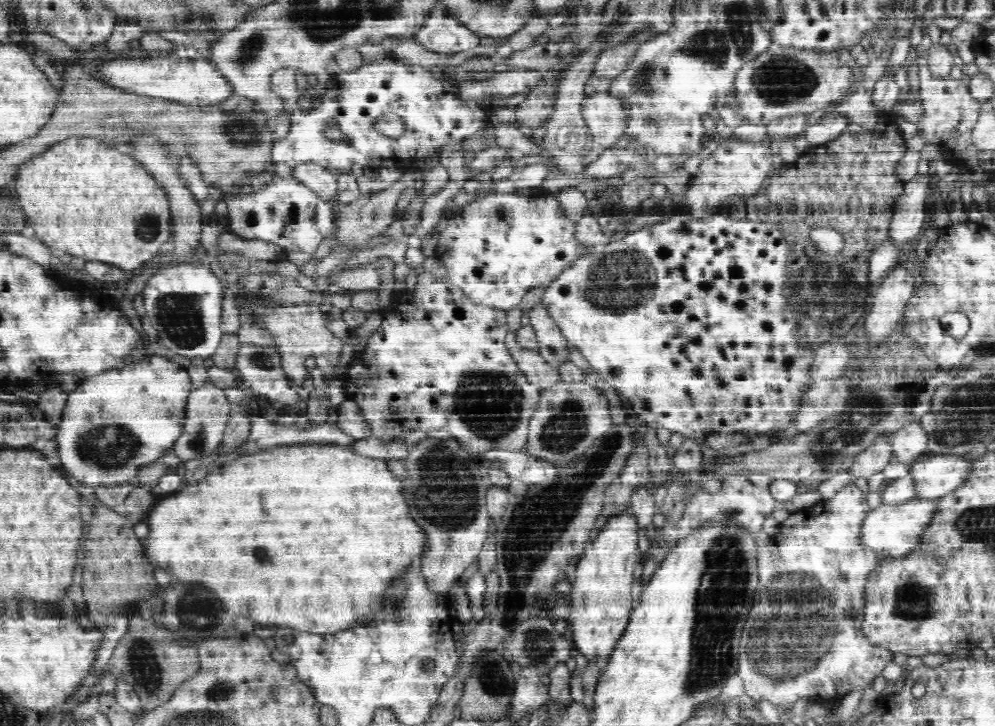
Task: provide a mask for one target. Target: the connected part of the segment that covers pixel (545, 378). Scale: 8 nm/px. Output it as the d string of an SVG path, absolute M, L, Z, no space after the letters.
M509 331L504 338L504 344L508 346L510 350L510 356L514 358L514 362L518 362L520 370L524 372L524 376L528 378L530 384L538 384L538 388L542 390L548 390L552 388L554 384L560 382L560 374L556 368L548 366L538 352L534 350L528 350L520 346L515 339L515 333Z

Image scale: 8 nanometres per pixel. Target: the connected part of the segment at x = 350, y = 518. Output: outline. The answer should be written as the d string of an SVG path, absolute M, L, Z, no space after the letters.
M280 444L276 448L264 448L242 454L223 464L214 474L207 474L198 484L191 482L182 488L178 496L172 494L151 510L146 523L150 528L145 543L148 556L158 560L160 568L172 570L174 576L190 582L197 580L210 586L226 604L226 610L232 614L246 614L260 624L282 624L298 630L316 633L332 633L353 628L364 628L368 623L376 622L375 616L384 610L386 592L394 586L394 580L410 570L410 564L418 556L427 556L428 534L426 530L410 516L406 502L406 487L402 479L392 474L388 458L368 457L368 454L356 453L350 446L342 444Z

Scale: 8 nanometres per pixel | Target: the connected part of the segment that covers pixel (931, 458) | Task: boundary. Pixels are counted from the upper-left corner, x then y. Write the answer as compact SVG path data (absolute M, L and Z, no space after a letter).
M931 454L909 466L918 498L941 498L958 490L975 474L975 460L966 455Z

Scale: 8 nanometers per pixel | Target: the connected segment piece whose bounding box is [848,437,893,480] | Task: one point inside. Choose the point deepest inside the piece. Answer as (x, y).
(873, 460)

